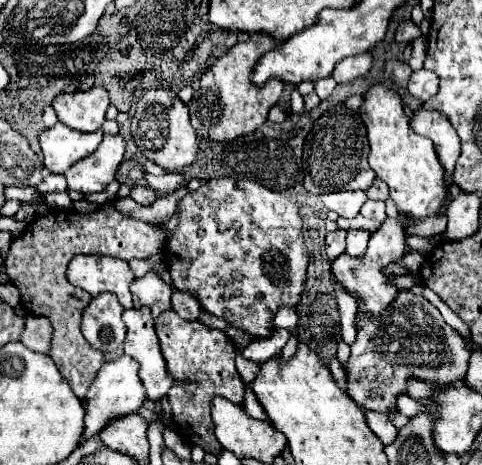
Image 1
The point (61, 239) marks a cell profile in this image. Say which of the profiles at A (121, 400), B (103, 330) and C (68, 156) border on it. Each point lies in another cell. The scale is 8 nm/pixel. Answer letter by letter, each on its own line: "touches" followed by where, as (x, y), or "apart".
A: touches (92, 381)
B: touches (83, 333)
C: apart

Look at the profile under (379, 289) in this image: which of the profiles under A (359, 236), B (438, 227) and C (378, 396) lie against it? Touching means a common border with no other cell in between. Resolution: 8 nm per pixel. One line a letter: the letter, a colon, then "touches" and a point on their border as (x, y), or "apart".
A: touches (360, 254)
B: touches (407, 228)
C: touches (381, 311)

